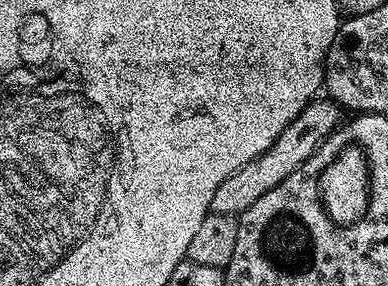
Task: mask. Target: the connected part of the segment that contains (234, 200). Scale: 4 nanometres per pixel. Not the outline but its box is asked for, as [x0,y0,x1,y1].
[210,98,340,218]

